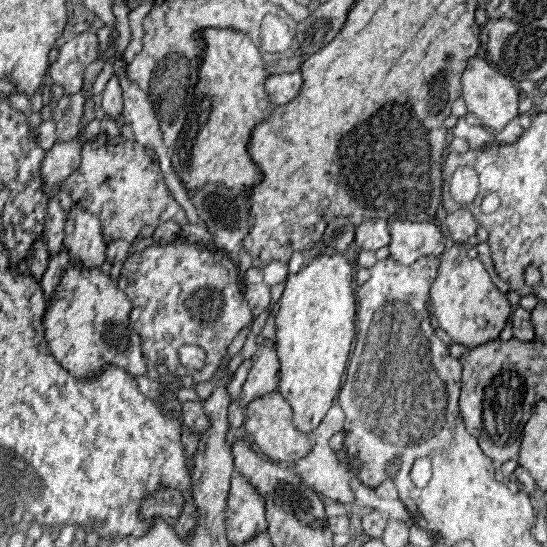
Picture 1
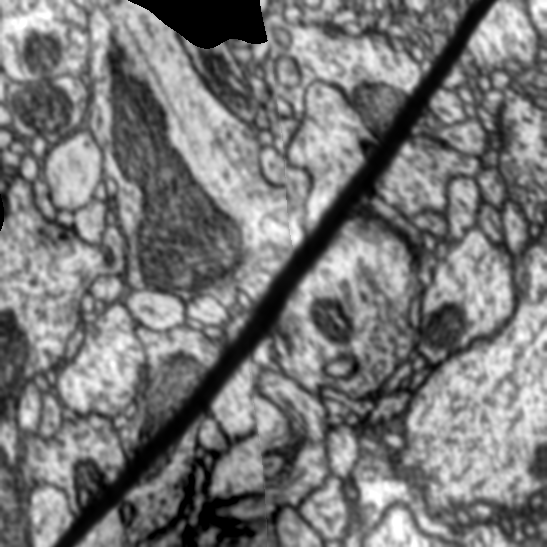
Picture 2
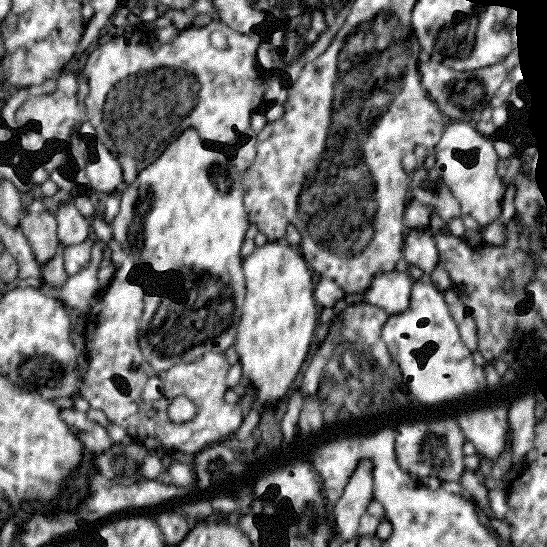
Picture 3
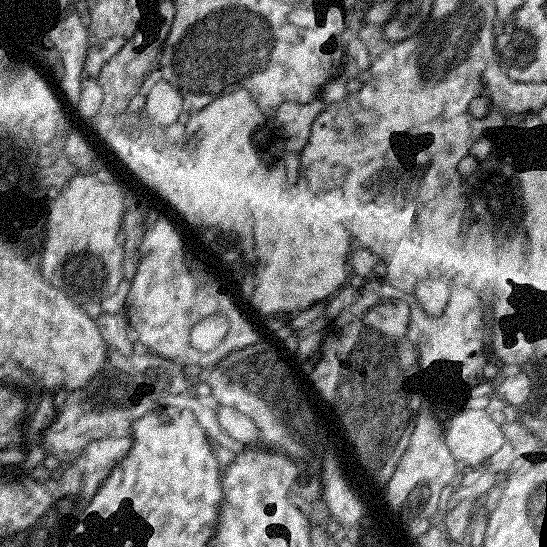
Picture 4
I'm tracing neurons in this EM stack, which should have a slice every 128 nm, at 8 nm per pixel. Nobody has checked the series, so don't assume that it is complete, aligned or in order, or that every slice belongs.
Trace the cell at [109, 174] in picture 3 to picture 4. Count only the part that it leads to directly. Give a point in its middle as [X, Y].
[163, 106]

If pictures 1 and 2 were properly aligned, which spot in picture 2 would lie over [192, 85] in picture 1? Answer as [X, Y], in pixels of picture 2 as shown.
[375, 120]

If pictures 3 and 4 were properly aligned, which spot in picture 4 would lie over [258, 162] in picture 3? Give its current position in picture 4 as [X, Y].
[310, 131]

